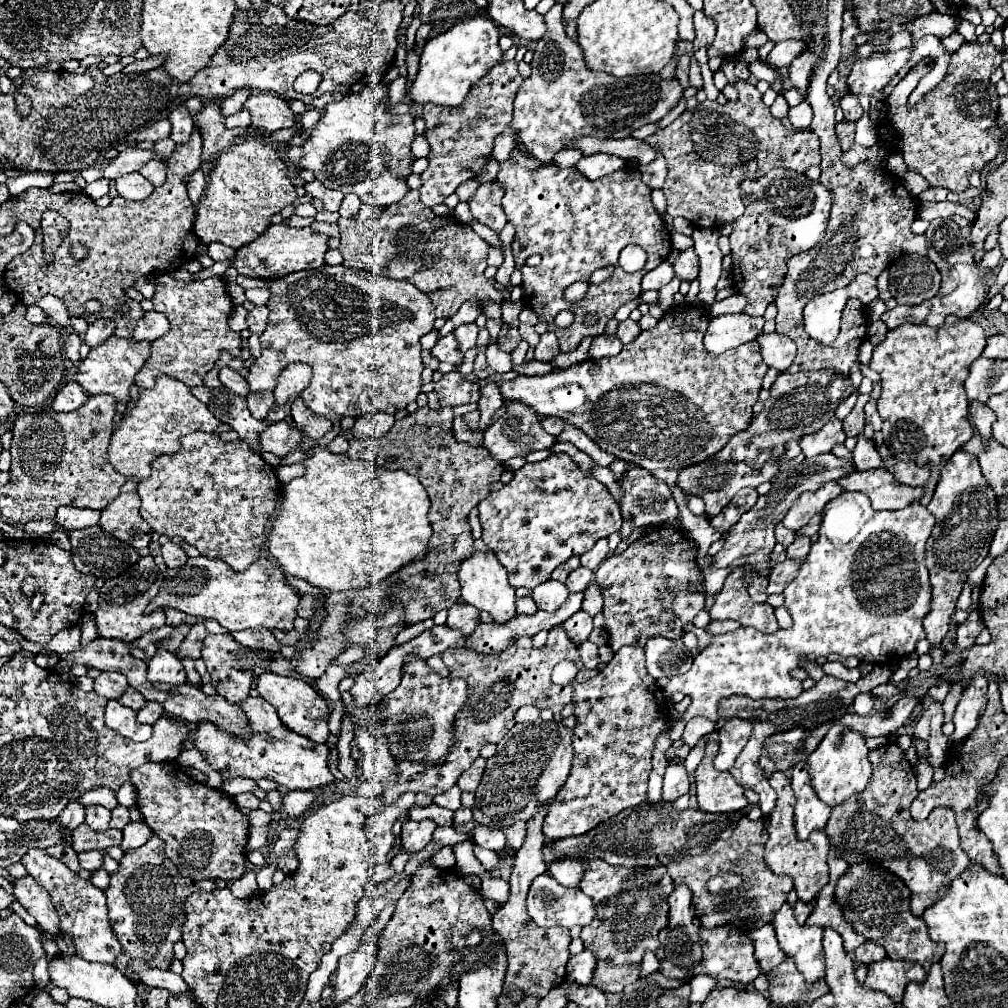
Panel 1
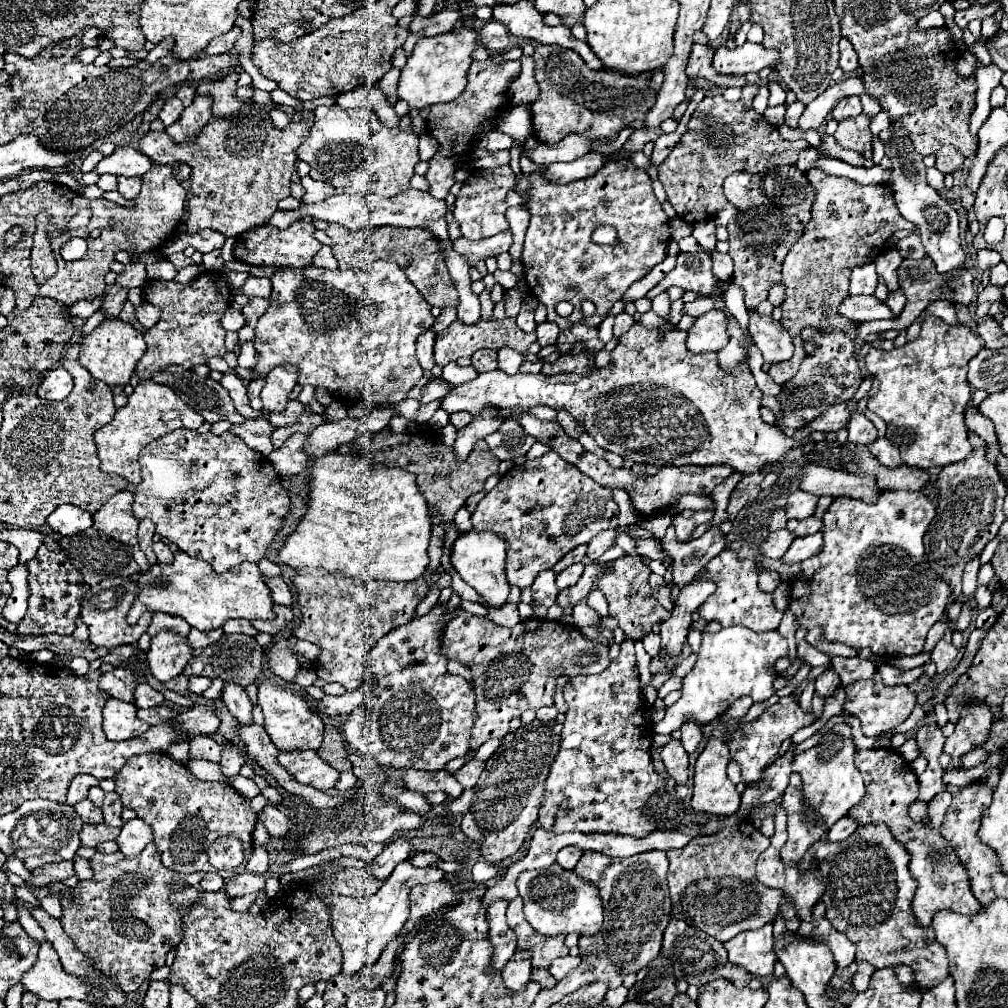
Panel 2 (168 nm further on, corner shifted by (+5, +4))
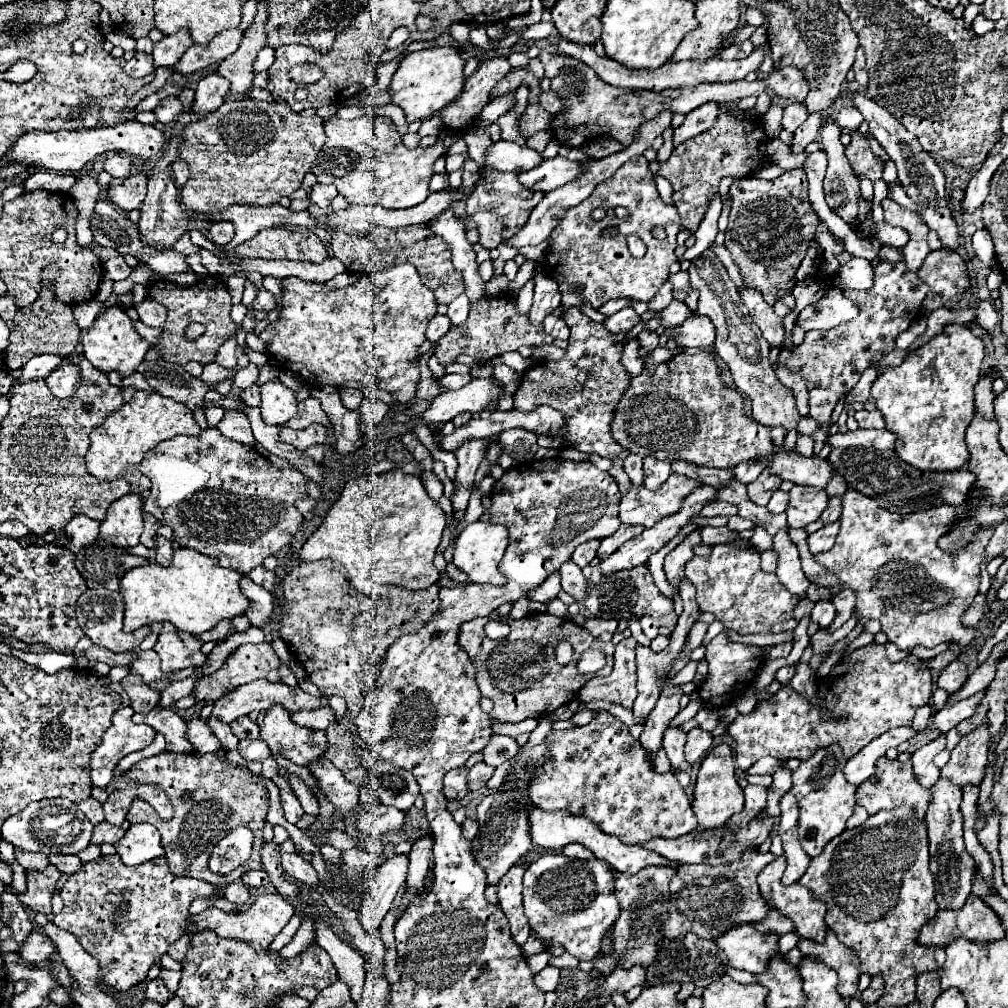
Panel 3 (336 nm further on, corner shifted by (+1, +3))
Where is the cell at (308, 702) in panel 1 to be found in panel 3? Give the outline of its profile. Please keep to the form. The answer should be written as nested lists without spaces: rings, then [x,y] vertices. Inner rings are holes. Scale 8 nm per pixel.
[[[273,706],[273,710],[265,714],[261,740],[267,742],[271,756],[287,758],[297,766],[309,766],[309,762],[313,762],[327,748],[325,732],[293,726],[291,714],[281,710],[281,706]]]

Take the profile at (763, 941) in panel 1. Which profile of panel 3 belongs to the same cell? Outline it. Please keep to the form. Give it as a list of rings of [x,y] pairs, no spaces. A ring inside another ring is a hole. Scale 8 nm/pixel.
[[[739,924],[715,938],[715,944],[727,954],[729,964],[751,974],[765,970],[769,958],[777,952],[779,936],[759,934],[751,924]]]

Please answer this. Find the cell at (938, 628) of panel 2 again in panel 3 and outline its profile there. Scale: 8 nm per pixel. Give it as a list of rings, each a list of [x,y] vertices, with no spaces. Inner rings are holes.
[[[977,594],[973,604],[963,614],[963,624],[965,626],[977,626],[985,614],[985,604],[987,604],[987,594]]]

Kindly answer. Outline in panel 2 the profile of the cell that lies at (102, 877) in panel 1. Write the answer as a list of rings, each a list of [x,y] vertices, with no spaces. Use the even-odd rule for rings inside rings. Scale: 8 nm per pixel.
[[[75,857],[75,875],[79,879],[91,879],[93,877],[93,869],[91,869],[91,863],[89,859],[83,859],[83,857]]]

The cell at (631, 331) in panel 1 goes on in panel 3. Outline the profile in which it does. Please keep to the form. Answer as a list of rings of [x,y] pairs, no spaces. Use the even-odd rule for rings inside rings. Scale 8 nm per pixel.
[[[625,306],[623,310],[619,310],[617,314],[605,318],[605,328],[613,334],[619,334],[619,332],[629,332],[635,324],[639,322],[639,314],[631,308],[631,306]]]

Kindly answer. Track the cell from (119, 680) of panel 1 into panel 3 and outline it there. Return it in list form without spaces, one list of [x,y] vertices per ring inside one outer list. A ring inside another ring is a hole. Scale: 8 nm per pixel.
[[[127,674],[121,680],[121,686],[129,694],[131,708],[135,712],[151,712],[159,706],[159,692],[149,688],[139,674]]]

